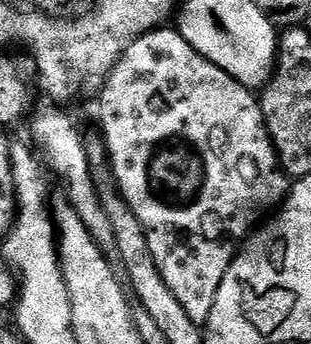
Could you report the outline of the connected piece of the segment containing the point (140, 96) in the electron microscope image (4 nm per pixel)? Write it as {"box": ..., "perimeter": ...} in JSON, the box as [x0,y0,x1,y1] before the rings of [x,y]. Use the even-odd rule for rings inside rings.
{"box":[98,25,290,325],"perimeter":[[[165,25],[138,37],[138,41],[134,41],[134,45],[130,45],[130,49],[122,53],[118,65],[114,65],[98,96],[101,127],[99,130],[108,149],[115,186],[138,217],[144,230],[148,232],[150,253],[154,253],[154,261],[158,265],[158,273],[162,273],[162,281],[166,281],[170,293],[174,293],[174,298],[182,304],[182,309],[186,309],[190,321],[204,325],[210,317],[210,309],[214,309],[214,297],[218,297],[218,285],[222,285],[222,277],[226,277],[230,265],[236,259],[237,251],[248,236],[253,234],[257,224],[265,217],[271,216],[288,198],[290,180],[280,167],[280,158],[276,155],[272,138],[266,129],[266,121],[262,117],[259,98],[237,79],[230,77],[230,73],[218,69],[218,65],[202,57],[202,53],[198,53],[194,45],[190,45],[190,41],[181,37],[179,30],[172,28],[171,31],[170,28],[171,26]]]}

